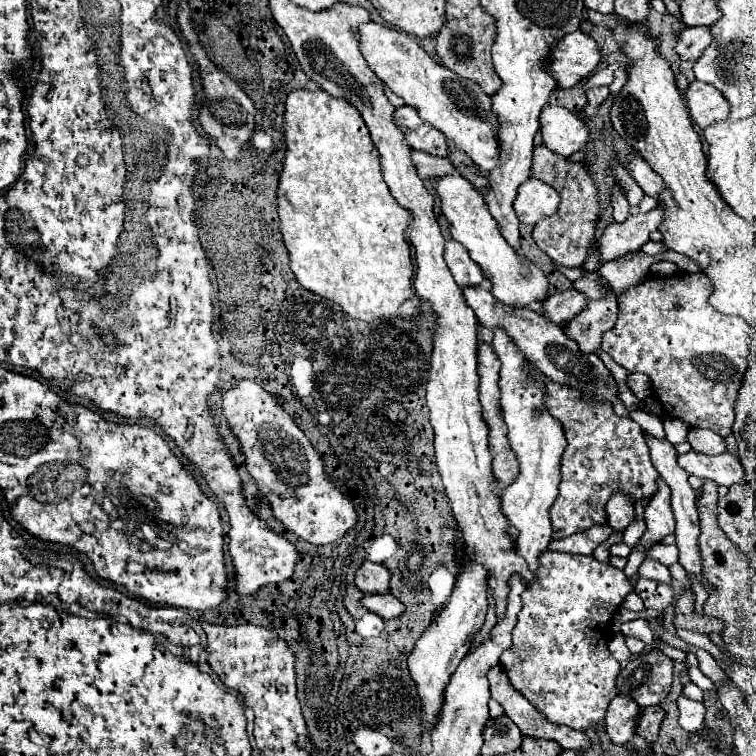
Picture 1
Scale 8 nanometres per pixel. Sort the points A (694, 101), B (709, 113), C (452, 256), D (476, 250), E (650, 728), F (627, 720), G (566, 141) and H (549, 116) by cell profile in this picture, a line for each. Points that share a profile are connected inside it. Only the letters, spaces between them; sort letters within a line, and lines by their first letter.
A B
C
D
E
F
G H

